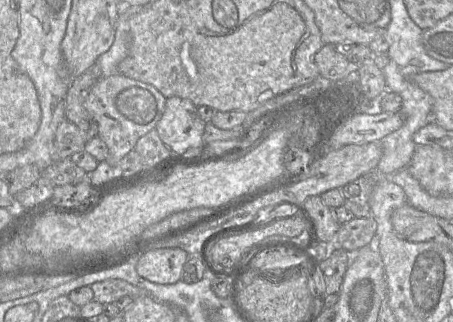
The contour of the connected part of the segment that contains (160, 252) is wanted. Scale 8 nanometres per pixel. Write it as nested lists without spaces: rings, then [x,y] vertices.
[[[154,248],[137,255],[137,274],[155,284],[181,281],[188,253],[180,248]]]

